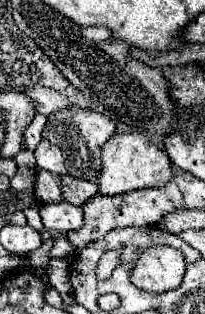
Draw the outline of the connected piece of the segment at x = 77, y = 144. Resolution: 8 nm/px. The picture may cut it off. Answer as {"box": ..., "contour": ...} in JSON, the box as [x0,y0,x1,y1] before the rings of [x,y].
{"box":[43,108,115,182],"contour":[[[69,108],[69,110],[61,110],[55,112],[53,116],[47,118],[47,124],[43,128],[43,140],[51,142],[51,144],[59,144],[65,156],[65,166],[67,166],[67,174],[81,178],[81,180],[91,180],[91,182],[99,182],[99,172],[101,172],[101,150],[103,144],[115,134],[115,122],[109,120],[107,116],[99,114],[99,112],[91,112],[85,108]]]}

